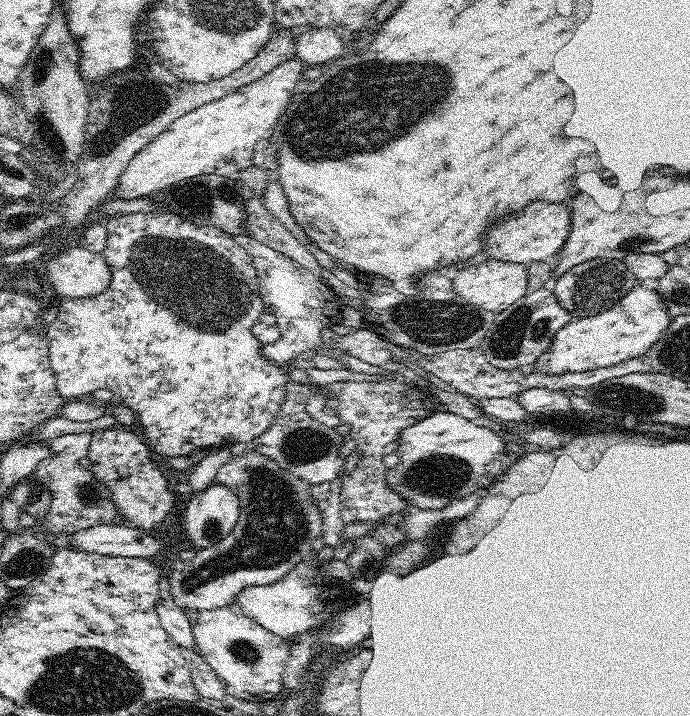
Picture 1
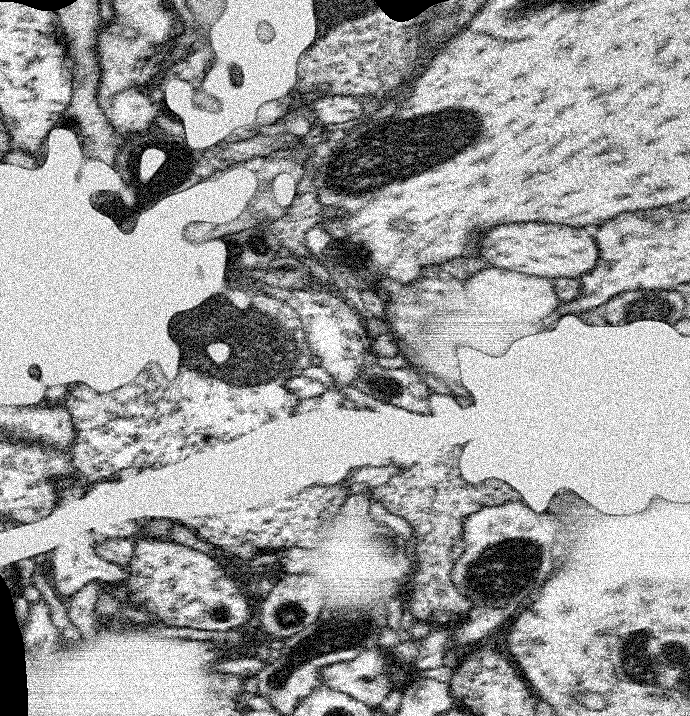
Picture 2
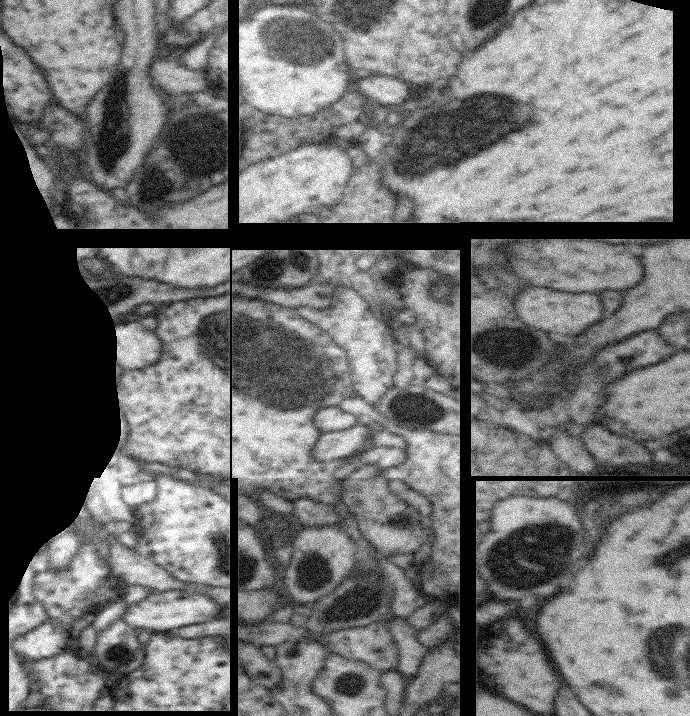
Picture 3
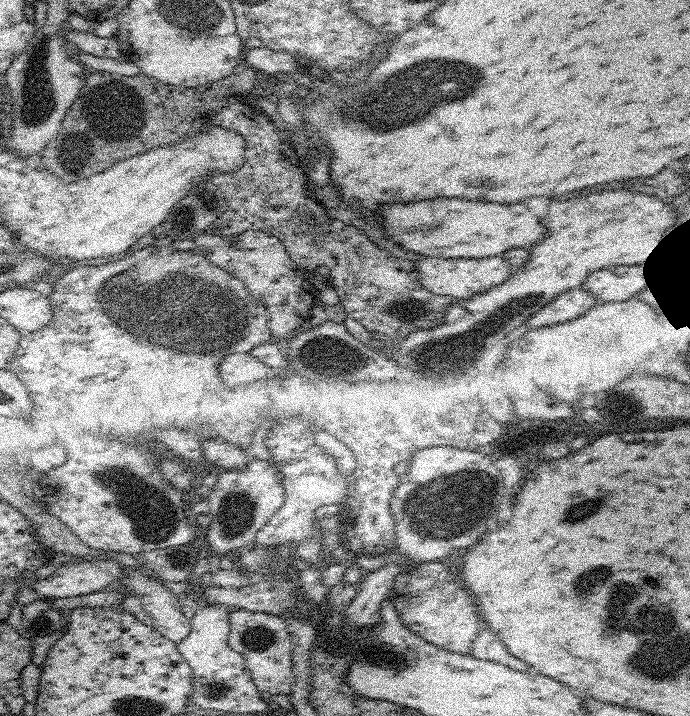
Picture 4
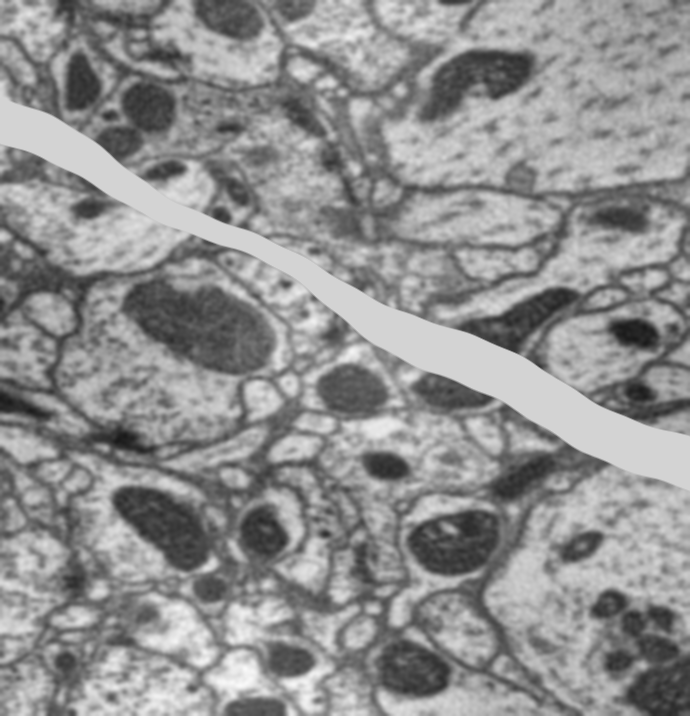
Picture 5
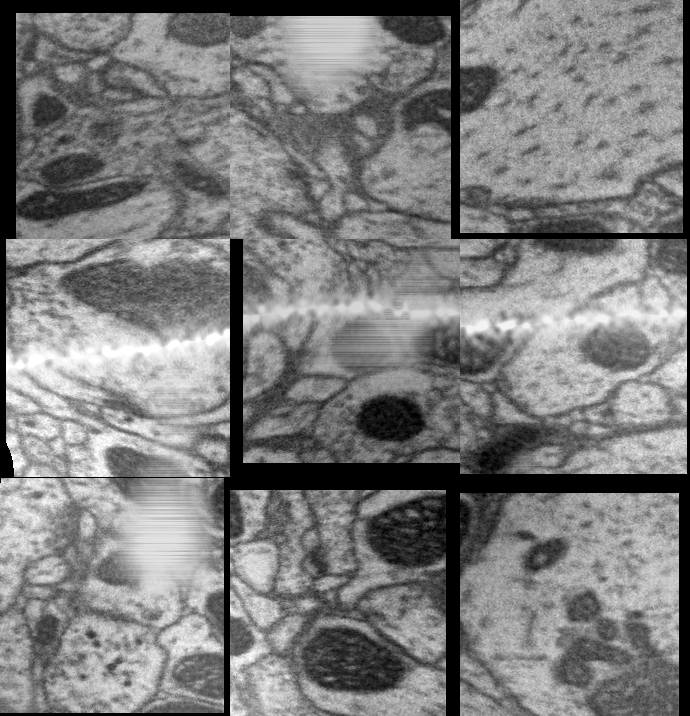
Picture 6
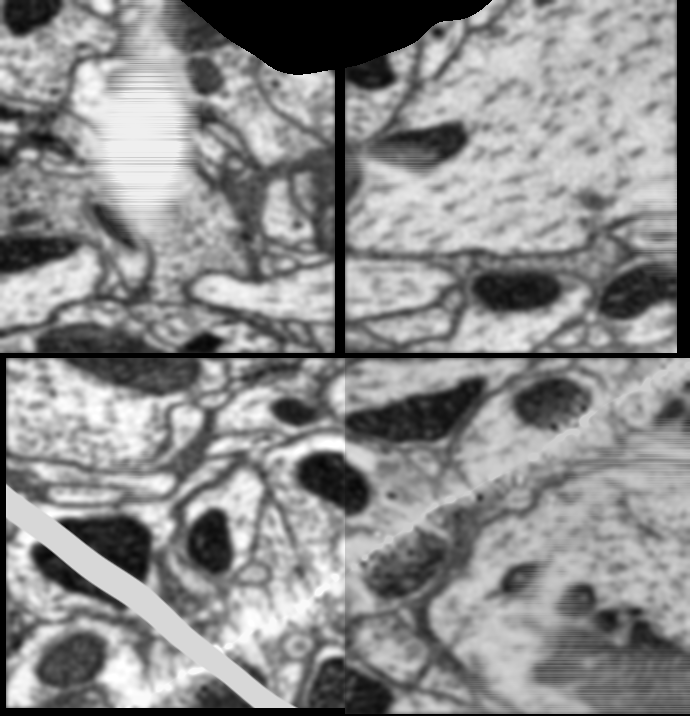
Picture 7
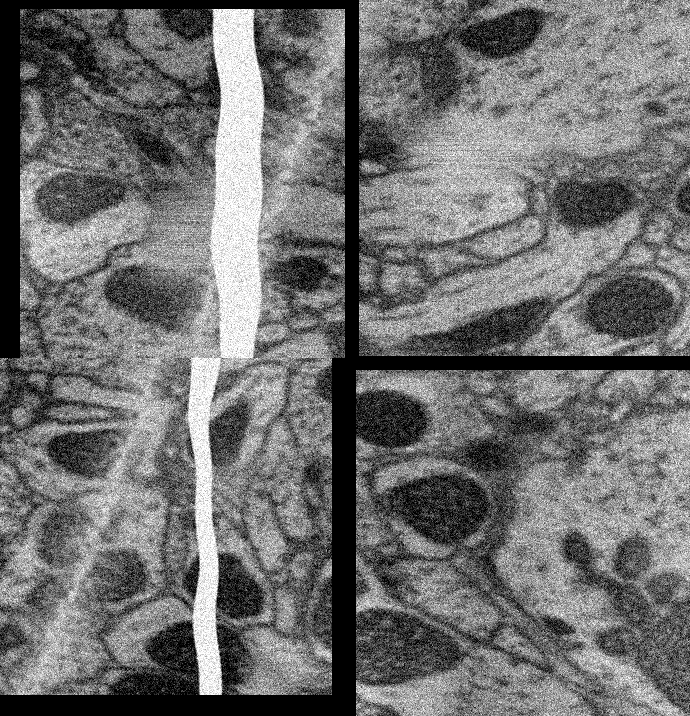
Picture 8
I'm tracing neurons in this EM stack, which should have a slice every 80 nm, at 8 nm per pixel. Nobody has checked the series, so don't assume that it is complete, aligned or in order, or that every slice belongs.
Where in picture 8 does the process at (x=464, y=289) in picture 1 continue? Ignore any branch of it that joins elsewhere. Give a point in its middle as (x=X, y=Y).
(x=529, y=234)

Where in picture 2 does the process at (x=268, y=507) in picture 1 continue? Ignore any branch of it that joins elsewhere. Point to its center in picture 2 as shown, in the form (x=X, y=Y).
(x=355, y=616)

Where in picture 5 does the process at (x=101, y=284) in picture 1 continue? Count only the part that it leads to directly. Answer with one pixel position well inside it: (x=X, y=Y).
(x=53, y=312)

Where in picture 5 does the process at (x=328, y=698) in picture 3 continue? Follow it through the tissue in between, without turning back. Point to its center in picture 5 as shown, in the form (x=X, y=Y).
(x=294, y=661)

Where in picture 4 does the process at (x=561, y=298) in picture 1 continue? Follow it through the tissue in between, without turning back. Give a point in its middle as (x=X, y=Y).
(x=611, y=285)

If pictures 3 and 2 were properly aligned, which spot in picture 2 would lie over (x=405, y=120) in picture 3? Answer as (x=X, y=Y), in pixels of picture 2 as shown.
(x=347, y=136)

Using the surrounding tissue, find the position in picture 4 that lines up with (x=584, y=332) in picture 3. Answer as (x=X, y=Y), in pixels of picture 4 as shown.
(x=495, y=298)

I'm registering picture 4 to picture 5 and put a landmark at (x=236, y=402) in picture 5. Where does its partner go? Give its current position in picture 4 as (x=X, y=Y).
(x=202, y=377)

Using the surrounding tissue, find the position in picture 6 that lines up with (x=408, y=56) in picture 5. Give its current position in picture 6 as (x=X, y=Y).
(x=369, y=87)

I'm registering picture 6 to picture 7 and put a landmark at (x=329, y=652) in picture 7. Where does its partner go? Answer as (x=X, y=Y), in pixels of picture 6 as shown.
(x=324, y=616)

